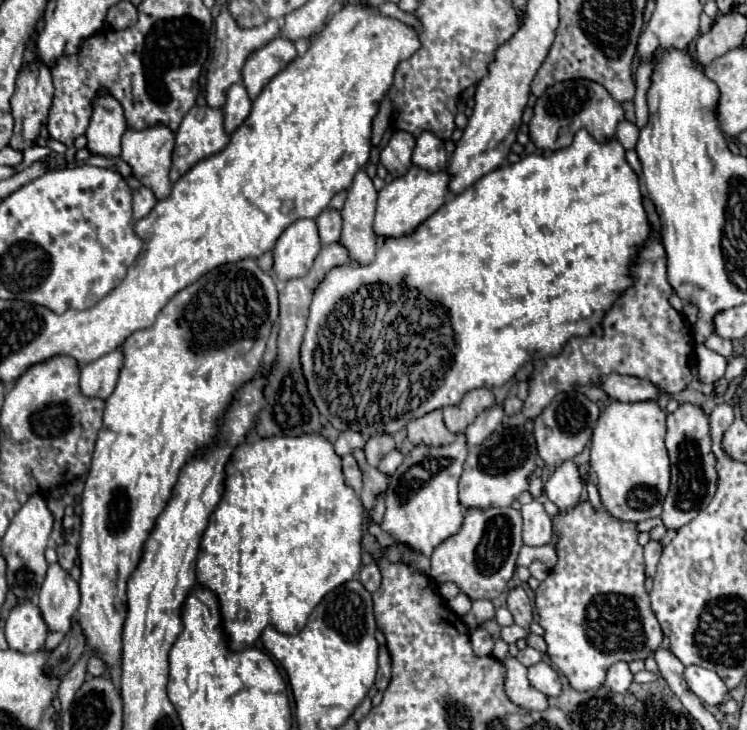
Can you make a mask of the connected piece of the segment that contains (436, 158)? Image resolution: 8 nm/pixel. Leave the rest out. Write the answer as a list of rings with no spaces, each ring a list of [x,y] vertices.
[[[426,131],[424,135],[420,135],[416,139],[416,147],[414,147],[414,155],[412,155],[412,165],[424,169],[424,171],[444,171],[448,163],[448,155],[444,149],[444,143],[432,135],[430,131]]]

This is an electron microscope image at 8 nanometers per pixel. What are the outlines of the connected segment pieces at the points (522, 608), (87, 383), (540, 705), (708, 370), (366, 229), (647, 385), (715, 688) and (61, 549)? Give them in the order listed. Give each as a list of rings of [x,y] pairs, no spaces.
[[[522,587],[510,589],[506,603],[508,603],[508,609],[510,609],[516,625],[528,627],[532,623],[532,605],[530,605],[530,599]]]
[[[120,349],[84,365],[80,371],[82,395],[108,399],[116,387],[120,367],[122,367],[122,351]]]
[[[514,657],[500,659],[500,663],[506,669],[504,689],[508,699],[528,711],[544,711],[544,707],[548,707],[548,697],[530,685],[526,677],[526,667]]]
[[[698,345],[696,357],[698,357],[698,379],[702,383],[716,383],[724,375],[726,359],[716,351],[710,351],[704,345]]]
[[[360,169],[348,191],[342,215],[342,235],[340,245],[346,247],[350,261],[358,265],[368,265],[378,249],[378,237],[374,235],[374,209],[376,209],[376,189],[372,179]]]
[[[606,375],[602,379],[602,389],[616,401],[638,403],[638,401],[656,401],[662,395],[662,389],[646,379],[628,377],[628,375]]]
[[[688,665],[684,669],[684,679],[688,683],[688,689],[708,705],[720,705],[728,695],[724,681],[714,671],[708,671],[700,665]]]
[[[64,543],[64,545],[58,545],[56,547],[56,553],[58,553],[58,563],[62,569],[70,569],[74,565],[74,559],[78,557],[78,549],[70,543]]]

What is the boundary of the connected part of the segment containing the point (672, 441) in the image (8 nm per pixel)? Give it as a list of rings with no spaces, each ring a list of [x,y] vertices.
[[[692,403],[680,405],[674,413],[668,413],[666,419],[666,449],[672,461],[672,483],[670,491],[664,499],[662,509],[662,525],[666,529],[678,529],[684,523],[692,521],[710,501],[716,493],[716,469],[714,469],[714,455],[712,455],[712,443],[710,443],[710,425],[704,411]]]

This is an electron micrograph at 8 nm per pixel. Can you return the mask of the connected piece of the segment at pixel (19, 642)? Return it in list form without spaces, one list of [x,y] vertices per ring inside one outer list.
[[[20,603],[6,619],[6,641],[8,647],[20,653],[34,653],[42,649],[48,637],[48,627],[34,603]]]

